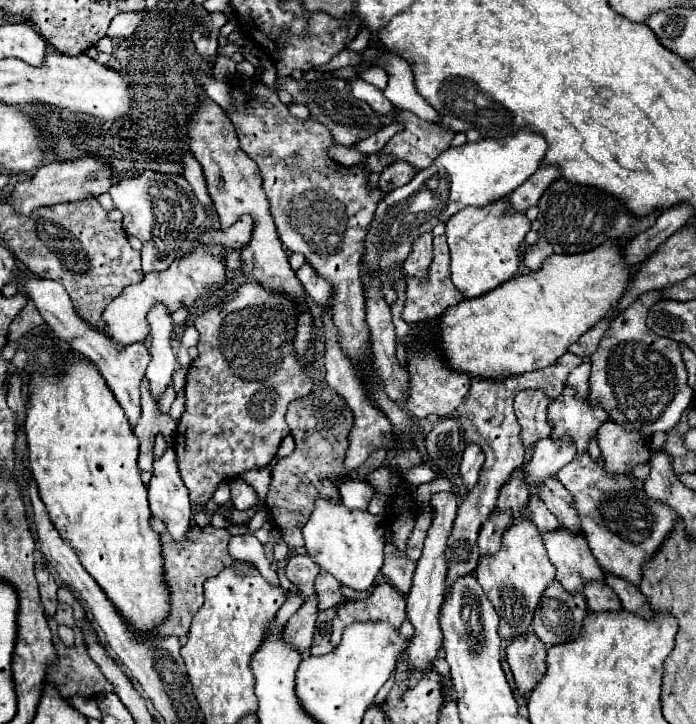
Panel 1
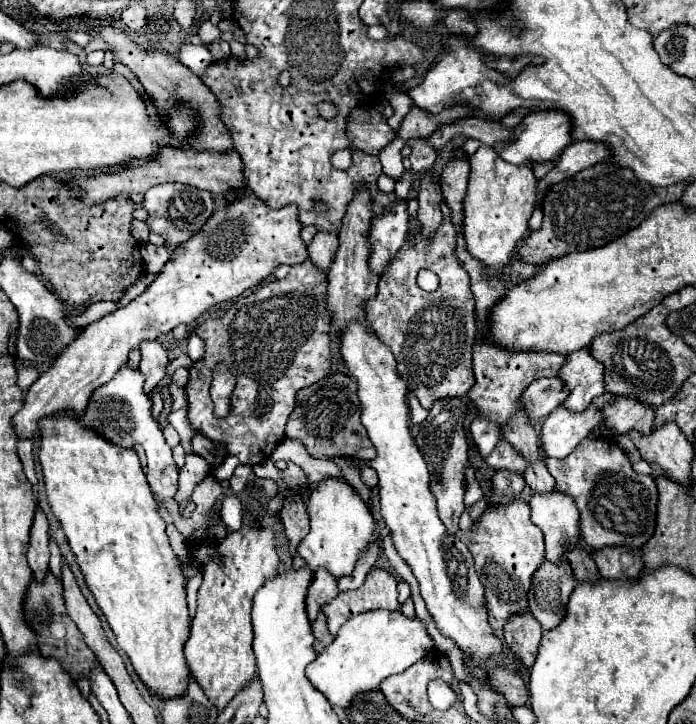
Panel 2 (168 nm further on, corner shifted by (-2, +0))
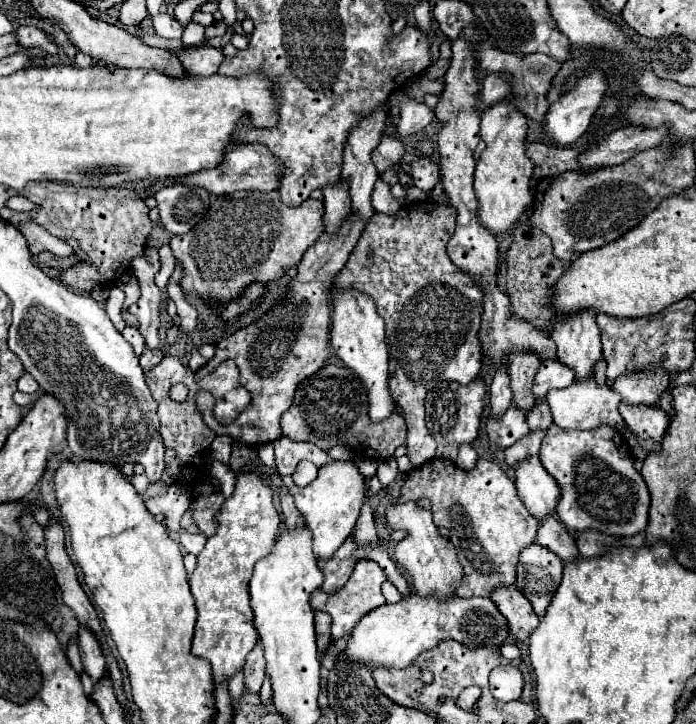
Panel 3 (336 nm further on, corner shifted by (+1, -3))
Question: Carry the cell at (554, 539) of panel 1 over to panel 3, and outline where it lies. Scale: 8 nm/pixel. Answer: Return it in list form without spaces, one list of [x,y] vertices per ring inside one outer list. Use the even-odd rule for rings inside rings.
[[[525,457],[523,461],[515,463],[513,469],[517,493],[529,513],[533,513],[539,521],[547,515],[553,515],[559,499],[559,489],[555,479],[543,469],[539,457]]]

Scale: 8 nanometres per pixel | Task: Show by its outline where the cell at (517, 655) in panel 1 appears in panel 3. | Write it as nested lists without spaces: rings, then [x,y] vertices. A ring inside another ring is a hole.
[[[511,585],[509,589],[505,589],[505,587],[495,589],[491,599],[499,607],[499,611],[507,617],[511,637],[519,643],[521,641],[527,643],[531,631],[539,625],[539,617],[537,617],[537,613],[533,613],[529,599],[525,599],[525,595],[521,595],[515,585]]]

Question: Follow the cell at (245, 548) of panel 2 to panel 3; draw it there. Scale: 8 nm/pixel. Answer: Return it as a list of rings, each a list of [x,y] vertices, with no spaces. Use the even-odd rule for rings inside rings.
[[[239,473],[235,491],[223,501],[215,521],[217,533],[207,539],[205,549],[197,555],[197,567],[189,575],[189,583],[199,613],[193,655],[211,663],[217,685],[245,665],[247,653],[259,639],[257,629],[253,629],[253,611],[249,607],[249,579],[253,575],[253,565],[269,555],[279,535],[279,513],[273,505],[269,485],[255,473]]]

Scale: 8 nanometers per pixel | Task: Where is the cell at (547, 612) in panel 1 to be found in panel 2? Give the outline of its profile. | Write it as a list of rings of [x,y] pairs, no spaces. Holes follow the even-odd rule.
[[[544,562],[538,568],[536,576],[532,578],[532,588],[528,592],[528,604],[532,616],[536,616],[544,632],[552,630],[564,620],[566,602],[576,584],[578,582],[570,566]]]

